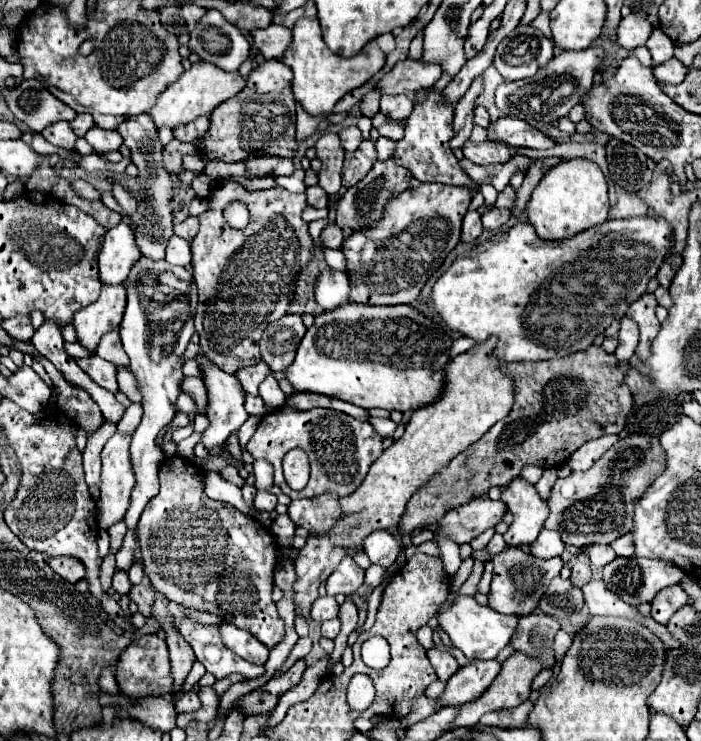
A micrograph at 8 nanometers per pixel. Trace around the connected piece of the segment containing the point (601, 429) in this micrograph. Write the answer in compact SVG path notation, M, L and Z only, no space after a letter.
M596 344L586 348L586 352L574 352L574 356L558 360L512 362L506 364L504 372L516 382L512 412L414 494L398 524L402 534L412 534L416 528L434 524L448 510L486 494L492 486L504 486L526 464L544 470L562 466L582 444L604 434L620 434L632 412L634 394L624 382L628 364L616 360L614 354L606 354Z

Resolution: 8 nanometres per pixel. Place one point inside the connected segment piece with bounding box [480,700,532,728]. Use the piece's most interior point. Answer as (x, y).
(517, 716)

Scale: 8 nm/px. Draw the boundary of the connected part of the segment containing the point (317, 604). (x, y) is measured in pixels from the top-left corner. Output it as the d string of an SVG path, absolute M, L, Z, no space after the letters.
M322 596L316 598L312 604L312 620L316 622L324 622L324 620L332 620L338 616L338 602L332 596Z

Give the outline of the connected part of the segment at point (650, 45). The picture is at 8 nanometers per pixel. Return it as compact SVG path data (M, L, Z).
M654 28L654 32L646 42L646 48L652 54L652 68L658 64L664 64L674 56L674 42L660 28Z

